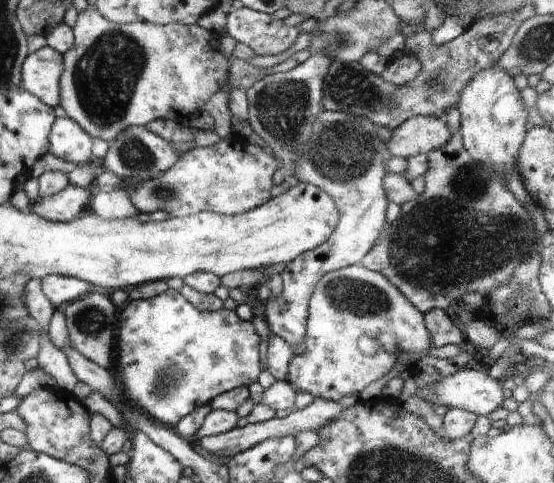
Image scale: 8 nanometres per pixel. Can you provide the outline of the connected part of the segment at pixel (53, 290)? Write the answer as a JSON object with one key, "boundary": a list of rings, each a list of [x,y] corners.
{"boundary":[[[49,274],[41,279],[42,290],[45,297],[56,307],[61,303],[69,303],[95,291],[93,284],[74,278]]]}

